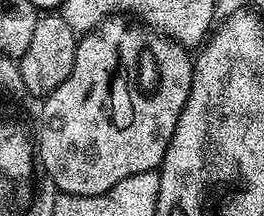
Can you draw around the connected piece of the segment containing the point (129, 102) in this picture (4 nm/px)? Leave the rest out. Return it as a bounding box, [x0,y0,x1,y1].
[36,17,194,197]

